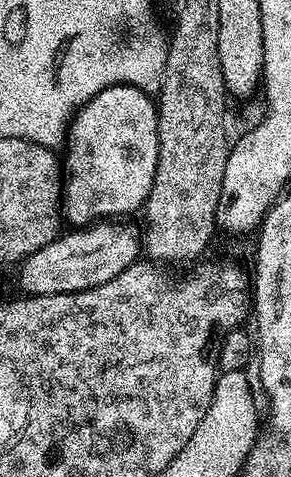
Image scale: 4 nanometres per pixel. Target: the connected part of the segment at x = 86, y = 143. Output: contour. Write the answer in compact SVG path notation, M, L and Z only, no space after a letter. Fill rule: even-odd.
M110 86L101 92L97 92L97 96L93 96L93 100L86 102L76 112L75 117L71 119L69 129L65 135L66 150L67 162L65 158L65 181L62 183L61 210L65 215L66 221L68 223L71 221L70 225L72 227L82 228L100 220L119 220L124 216L131 216L134 210L142 211L153 188L153 180L157 172L157 160L159 159L159 107L156 99L136 86Z

